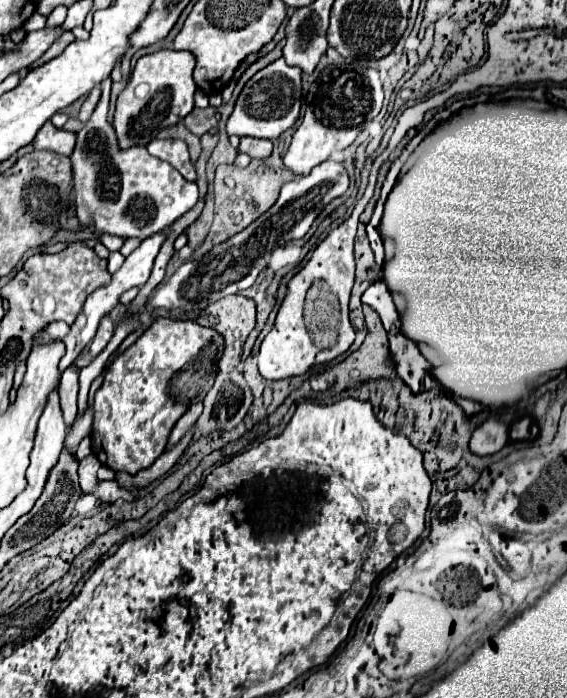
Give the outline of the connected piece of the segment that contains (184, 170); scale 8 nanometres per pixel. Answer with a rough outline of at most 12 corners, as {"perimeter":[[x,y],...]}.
{"perimeter":[[151,140],[149,154],[169,162],[185,180],[197,174],[183,140]]}

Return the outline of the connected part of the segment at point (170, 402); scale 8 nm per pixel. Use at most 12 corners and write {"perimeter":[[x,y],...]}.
{"perimeter":[[157,318],[105,370],[93,454],[135,476],[203,400],[223,338]]}

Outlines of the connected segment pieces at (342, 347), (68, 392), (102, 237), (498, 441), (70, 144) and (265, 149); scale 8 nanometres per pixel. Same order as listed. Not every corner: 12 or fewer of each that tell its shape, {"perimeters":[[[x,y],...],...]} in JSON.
{"perimeters":[[[361,212],[287,284],[259,352],[267,380],[301,376],[355,340],[349,294]],[[67,368],[59,386],[65,424],[77,414],[79,372]],[[99,234],[99,242],[107,250],[119,250],[123,238],[111,234]],[[487,420],[473,432],[469,448],[479,456],[505,446],[503,422]],[[47,122],[35,136],[35,150],[71,156],[75,132]],[[241,138],[239,152],[267,158],[273,142]]]}

